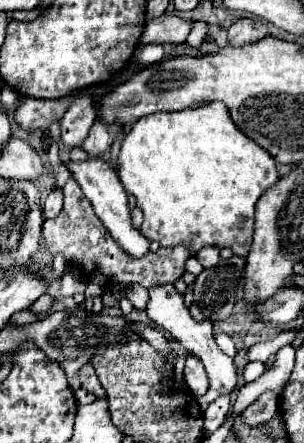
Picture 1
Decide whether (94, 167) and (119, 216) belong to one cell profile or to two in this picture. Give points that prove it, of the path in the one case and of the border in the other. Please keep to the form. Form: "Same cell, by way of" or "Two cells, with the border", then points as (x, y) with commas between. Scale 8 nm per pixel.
Same cell, by way of (110, 193)

